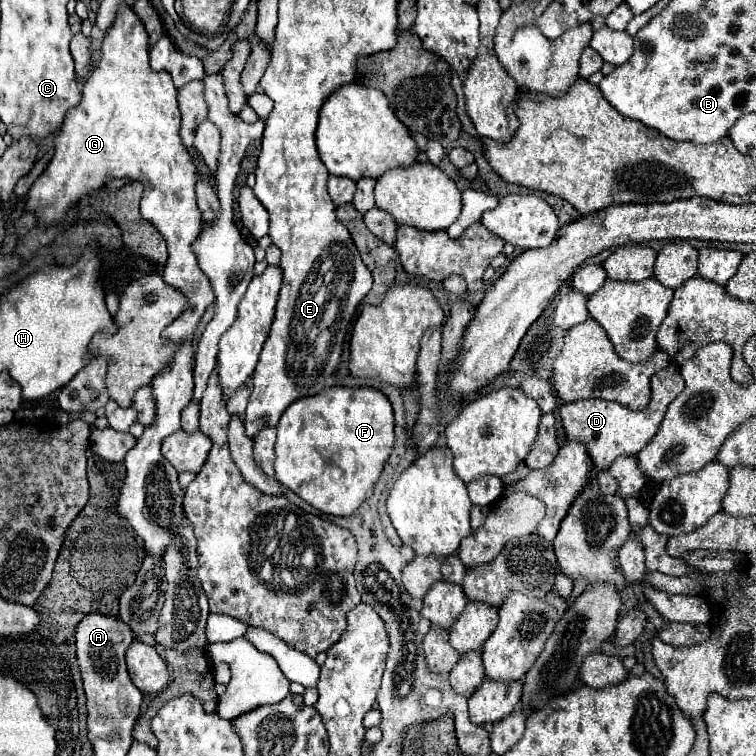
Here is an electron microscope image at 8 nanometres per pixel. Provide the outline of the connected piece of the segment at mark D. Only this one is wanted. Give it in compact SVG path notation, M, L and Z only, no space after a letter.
M670 363L668 367L654 373L650 379L650 387L652 387L652 397L648 407L642 411L630 411L614 401L608 403L604 399L572 401L560 407L560 417L562 417L562 427L566 431L566 437L570 441L582 441L586 445L586 451L598 471L610 469L610 465L622 455L636 455L656 435L668 403L676 399L684 389L684 379L680 375L678 365Z

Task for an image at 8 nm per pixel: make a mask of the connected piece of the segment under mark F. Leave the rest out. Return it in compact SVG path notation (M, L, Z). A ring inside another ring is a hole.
M330 387L314 397L298 399L282 413L276 431L276 479L318 511L338 517L348 517L360 507L394 449L392 405L384 393L370 387Z

